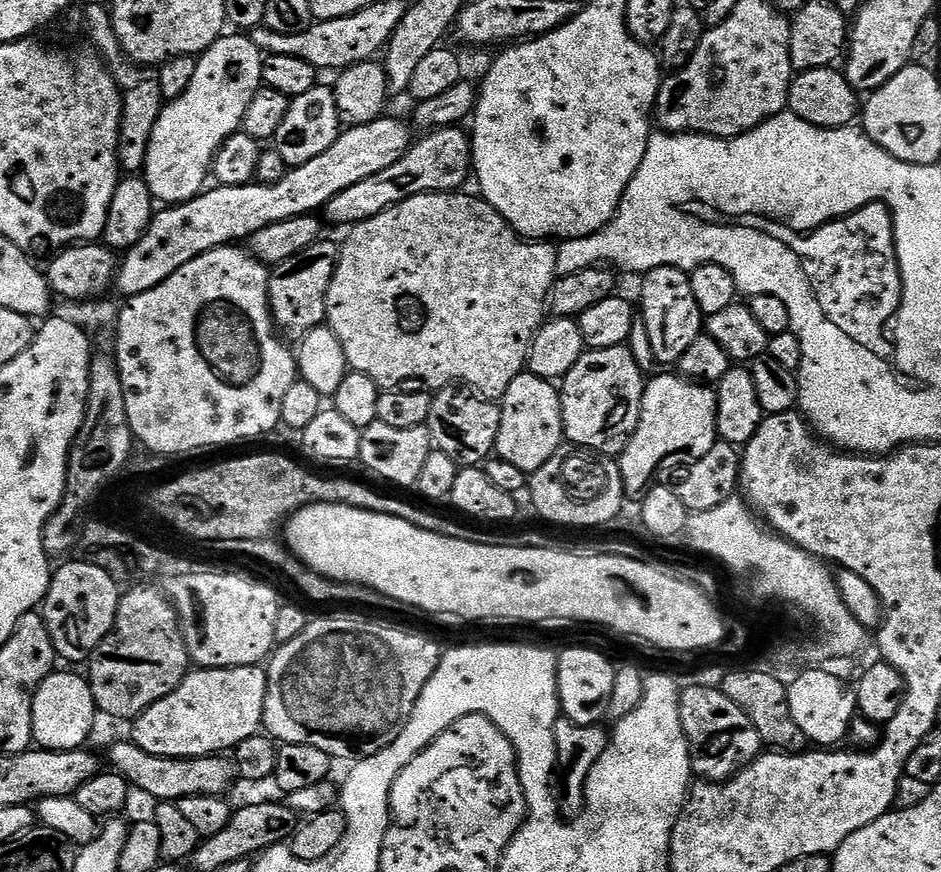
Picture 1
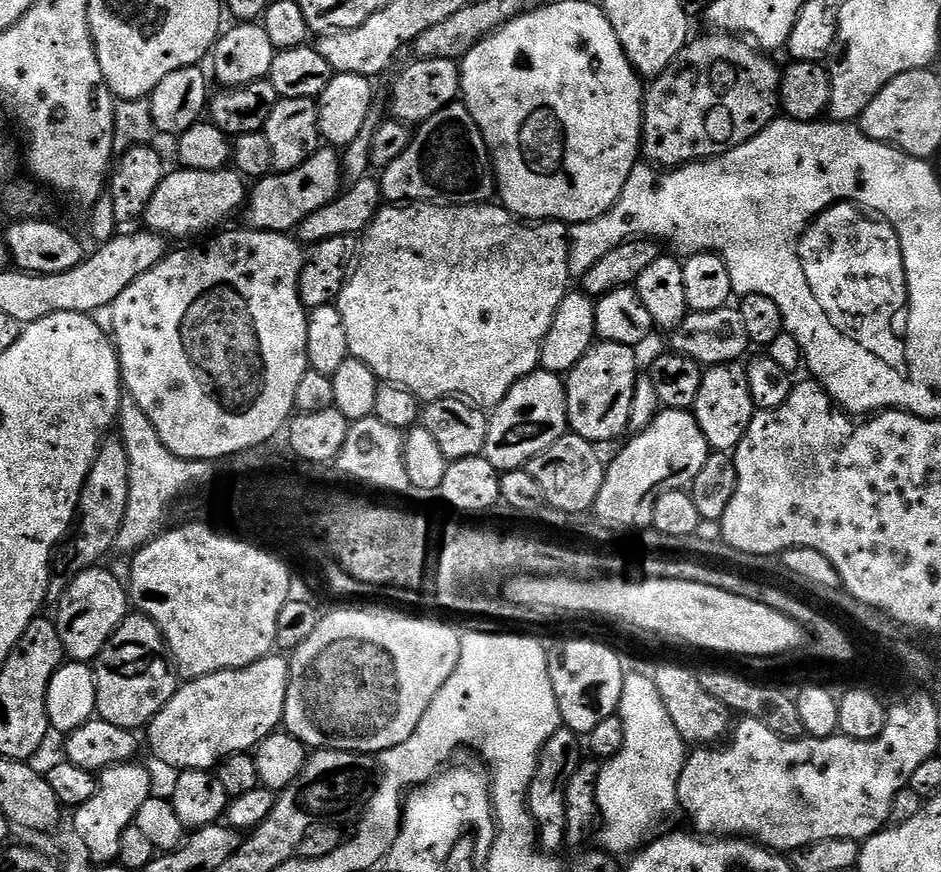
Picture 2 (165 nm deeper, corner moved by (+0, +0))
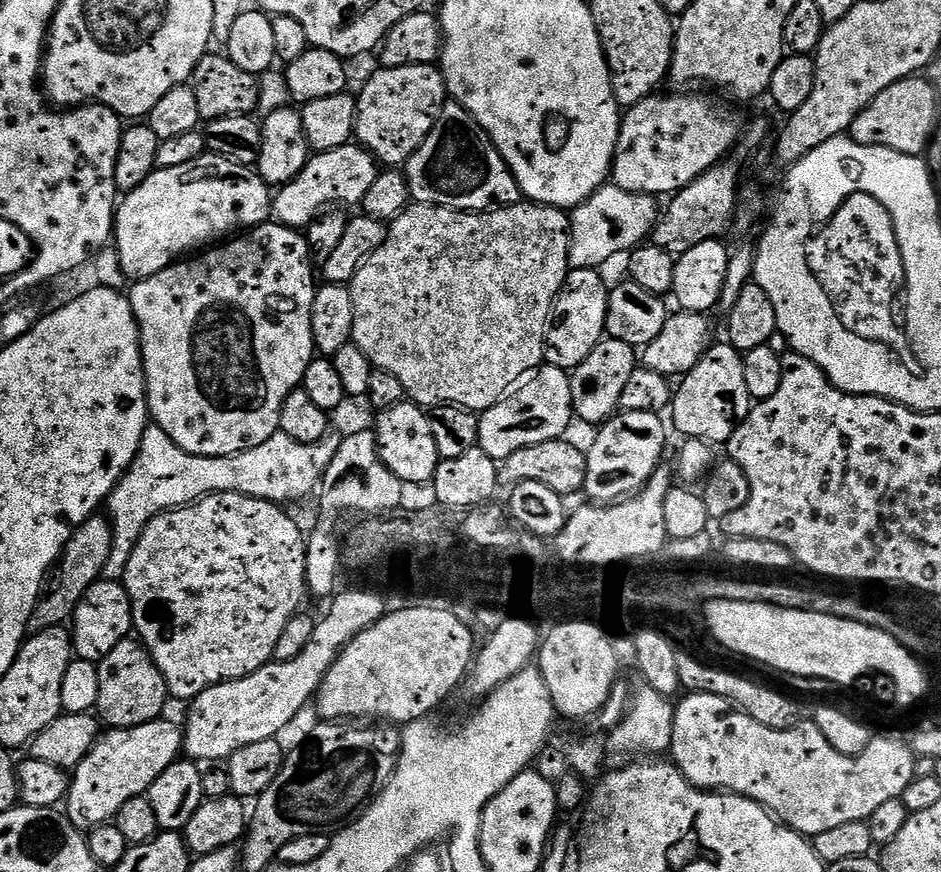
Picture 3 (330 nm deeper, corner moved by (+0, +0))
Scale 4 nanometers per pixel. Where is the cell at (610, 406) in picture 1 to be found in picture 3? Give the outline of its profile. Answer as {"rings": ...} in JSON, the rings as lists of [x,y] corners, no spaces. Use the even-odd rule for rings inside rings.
{"rings":[[[611,338],[600,341],[594,350],[590,350],[590,358],[577,368],[571,369],[572,377],[572,410],[577,421],[585,420],[588,424],[599,426],[617,415],[622,398],[622,390],[630,379],[630,374],[638,367],[638,352],[626,342],[618,342]]]}

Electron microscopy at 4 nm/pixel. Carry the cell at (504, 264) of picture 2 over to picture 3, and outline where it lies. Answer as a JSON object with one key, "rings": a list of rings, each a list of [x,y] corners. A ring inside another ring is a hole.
{"rings":[[[521,202],[508,208],[494,208],[486,212],[456,212],[452,208],[440,208],[436,204],[409,203],[408,207],[391,221],[388,240],[366,258],[366,262],[354,274],[352,297],[354,298],[354,330],[352,343],[370,358],[373,369],[394,374],[402,382],[404,395],[413,404],[425,410],[451,406],[467,408],[469,412],[481,413],[504,399],[529,374],[535,373],[545,363],[544,345],[548,339],[548,325],[552,308],[564,289],[569,274],[568,247],[572,221],[569,213],[562,208],[551,208],[545,204]]]}

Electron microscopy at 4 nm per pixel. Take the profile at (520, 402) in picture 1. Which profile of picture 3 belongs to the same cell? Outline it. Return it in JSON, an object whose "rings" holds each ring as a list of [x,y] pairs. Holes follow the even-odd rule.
{"rings":[[[545,363],[535,375],[525,379],[495,406],[479,413],[479,417],[478,447],[497,462],[503,462],[510,454],[526,446],[538,446],[538,442],[561,439],[567,433],[564,431],[574,424],[572,377],[565,369]]]}

